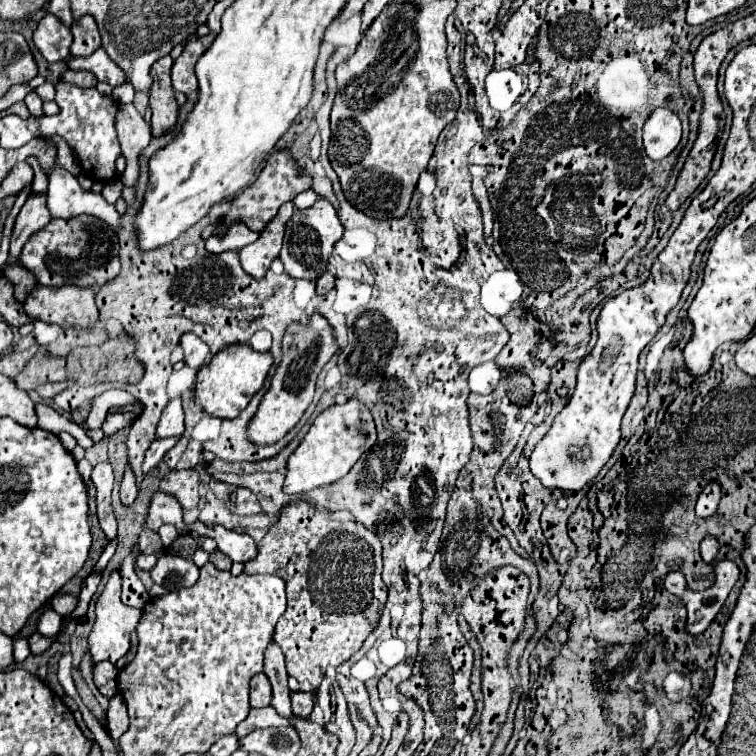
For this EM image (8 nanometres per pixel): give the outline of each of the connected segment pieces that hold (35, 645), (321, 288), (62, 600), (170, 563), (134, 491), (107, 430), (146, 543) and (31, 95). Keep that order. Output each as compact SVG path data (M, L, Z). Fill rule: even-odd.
M35 632L29 639L29 645L32 654L41 654L46 651L51 644L57 640L56 638L46 638L42 636L39 632Z
M324 272L316 280L316 292L318 294L328 294L334 288L334 276L330 272Z
M56 594L52 600L52 608L60 614L60 616L70 616L74 612L78 604L78 598L72 594Z
M164 554L158 558L150 574L152 574L152 580L164 586L166 590L182 590L196 584L198 566L192 560L186 560L182 556Z
M126 468L126 474L124 474L124 480L122 480L122 486L120 486L120 500L124 506L130 506L138 496L138 486L136 486L136 480L134 480L134 474L130 468Z
M114 412L114 414L108 414L108 418L102 424L104 436L110 436L110 434L114 434L114 432L126 428L126 426L130 426L134 418L136 418L136 414L132 414L132 412Z
M146 527L140 532L138 536L138 543L141 552L144 554L159 553L163 548L158 533Z
M34 90L28 92L28 96L24 98L24 102L26 102L26 106L28 106L28 110L30 110L32 116L44 114L44 112L42 112L42 100L40 100L40 96L38 96Z

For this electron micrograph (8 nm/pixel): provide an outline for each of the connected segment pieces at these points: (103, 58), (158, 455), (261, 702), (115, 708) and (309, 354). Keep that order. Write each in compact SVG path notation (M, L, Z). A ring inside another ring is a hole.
M98 48L92 56L72 56L68 60L68 66L72 70L90 70L100 82L108 82L110 86L120 86L126 82L124 72L110 60L110 56L104 52L104 48Z
M156 438L156 440L150 444L150 448L148 448L146 456L144 456L144 464L142 464L144 476L146 476L152 468L156 468L156 464L164 458L164 454L166 454L176 442L178 442L178 438L164 438L164 440Z
M258 672L250 680L250 706L252 708L264 708L270 704L270 700L272 700L270 682L264 676L264 672Z
M116 694L116 696L110 700L110 706L108 706L106 714L108 734L110 734L112 739L117 741L129 727L129 716L128 712L126 712L126 704L124 704L124 700L122 700L120 694Z
M312 314L306 326L294 322L286 328L286 334L282 338L282 360L270 380L270 388L264 394L256 416L248 424L248 436L252 442L272 444L298 424L304 410L312 402L314 384L320 370L334 356L336 350L338 348L336 338L332 336L332 328L328 328L328 320L324 320L324 316L320 314Z

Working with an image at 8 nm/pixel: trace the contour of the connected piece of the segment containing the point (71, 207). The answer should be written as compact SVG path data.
M58 164L50 170L46 198L48 198L48 210L54 218L72 218L78 214L92 214L104 220L106 224L118 228L120 214L116 212L114 204L108 204L102 194L84 190L78 184L78 180Z

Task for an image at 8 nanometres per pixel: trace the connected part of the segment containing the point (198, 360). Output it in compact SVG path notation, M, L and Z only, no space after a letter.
M190 332L182 334L180 346L184 348L184 362L190 368L200 368L200 364L204 364L206 356L210 354L210 348L196 334L190 334Z

